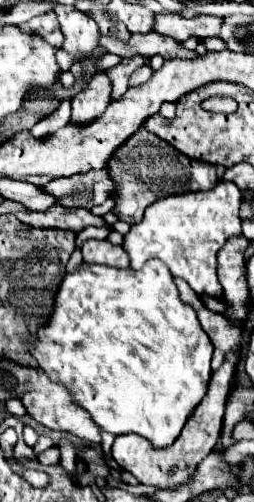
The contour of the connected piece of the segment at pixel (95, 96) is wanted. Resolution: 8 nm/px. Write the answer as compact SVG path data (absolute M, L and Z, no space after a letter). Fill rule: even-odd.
M96 72L84 90L80 90L72 98L72 120L86 124L92 122L98 114L102 114L110 102L112 82L108 82L106 72Z

